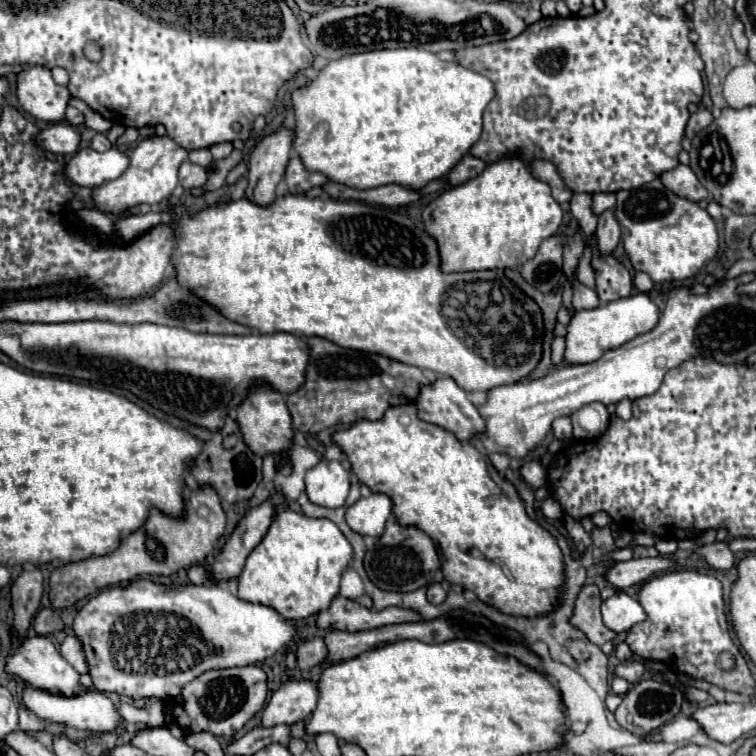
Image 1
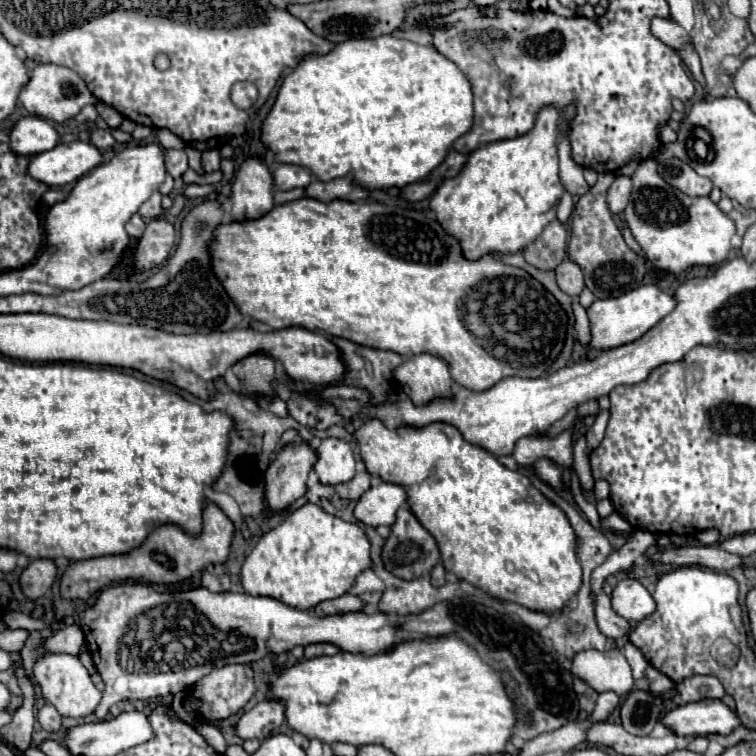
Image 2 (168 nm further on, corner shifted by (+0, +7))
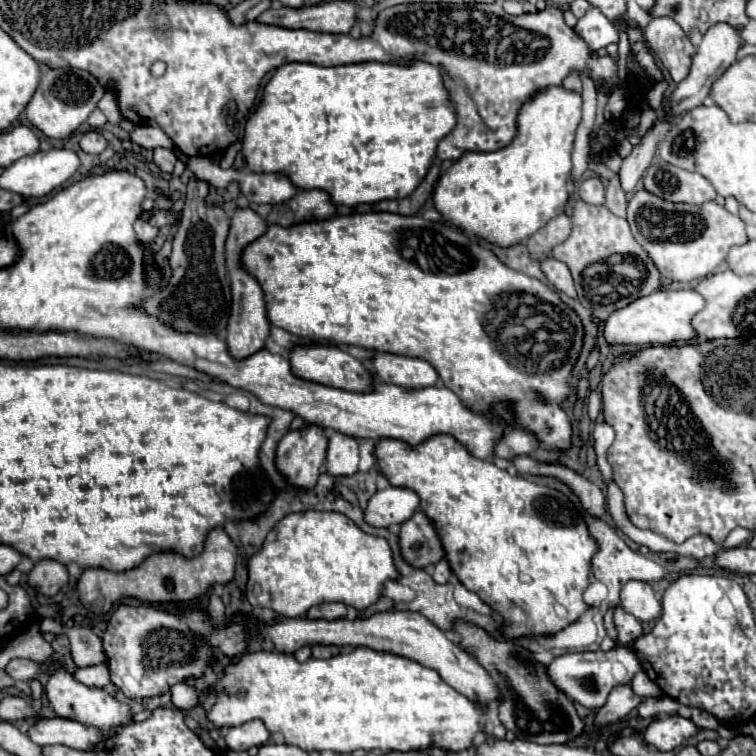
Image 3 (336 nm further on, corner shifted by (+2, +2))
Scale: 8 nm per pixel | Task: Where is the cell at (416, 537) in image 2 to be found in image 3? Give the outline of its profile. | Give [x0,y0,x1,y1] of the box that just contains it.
[400,509,444,569]

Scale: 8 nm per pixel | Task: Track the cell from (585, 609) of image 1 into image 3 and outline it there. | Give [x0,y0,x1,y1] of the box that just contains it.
[614,609,642,645]

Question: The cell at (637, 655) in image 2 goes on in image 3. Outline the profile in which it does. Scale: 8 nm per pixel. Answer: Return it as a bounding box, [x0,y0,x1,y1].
[630,671,662,697]

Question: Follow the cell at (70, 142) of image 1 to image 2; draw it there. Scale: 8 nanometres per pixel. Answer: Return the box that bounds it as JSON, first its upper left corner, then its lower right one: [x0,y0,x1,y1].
[10,116,58,156]

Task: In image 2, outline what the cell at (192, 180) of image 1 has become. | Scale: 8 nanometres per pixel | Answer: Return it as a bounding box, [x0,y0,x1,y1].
[164,148,188,178]

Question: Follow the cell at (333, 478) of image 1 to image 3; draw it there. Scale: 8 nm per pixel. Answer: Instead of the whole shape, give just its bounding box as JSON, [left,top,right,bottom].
[326,433,358,477]

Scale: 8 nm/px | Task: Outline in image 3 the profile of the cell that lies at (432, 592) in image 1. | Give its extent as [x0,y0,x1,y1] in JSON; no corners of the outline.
[432,559,452,583]

